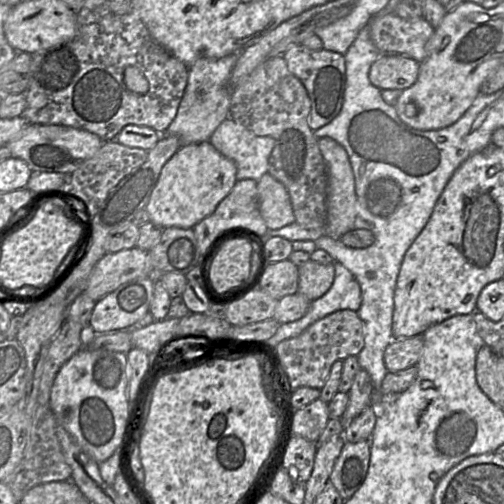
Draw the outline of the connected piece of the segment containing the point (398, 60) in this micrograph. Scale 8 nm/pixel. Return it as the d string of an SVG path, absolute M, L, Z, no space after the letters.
M389 54L382 55L370 67L368 78L379 90L403 91L418 79L420 64L412 58Z

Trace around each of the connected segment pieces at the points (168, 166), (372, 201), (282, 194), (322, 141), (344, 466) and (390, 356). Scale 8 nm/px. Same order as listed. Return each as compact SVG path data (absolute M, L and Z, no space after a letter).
M210 141L181 146L163 166L145 207L150 222L163 228L178 227L192 229L205 217L211 215L218 204L230 193L237 182L236 173L236 164L218 152Z
M390 178L374 181L366 192L368 209L376 216L389 215L398 205L400 197L399 185Z
M265 173L257 181L258 208L269 230L278 230L295 222L289 193L285 186Z
M324 137L318 139L318 146L327 166L328 199L326 236L333 240L340 238L347 232L354 230L356 218L355 180L352 167L345 149L335 140Z
M370 441L345 442L335 461L330 482L344 500L349 499L363 483L370 461Z
M423 335L393 339L384 352L384 363L388 372L415 366L421 356L423 344Z

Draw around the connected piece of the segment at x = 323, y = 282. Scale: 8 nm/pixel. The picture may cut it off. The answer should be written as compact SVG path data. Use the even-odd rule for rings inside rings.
M312 260L299 267L298 291L309 301L322 297L334 282L334 264L321 264Z

